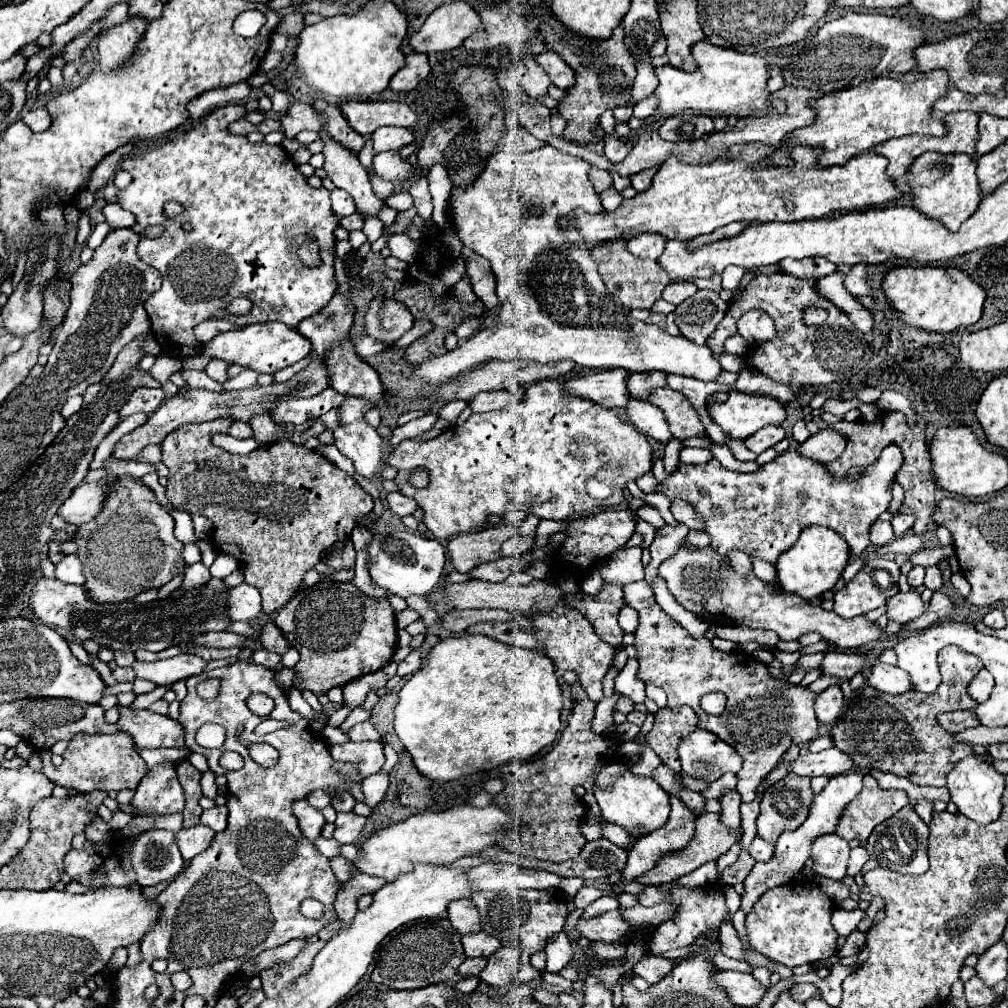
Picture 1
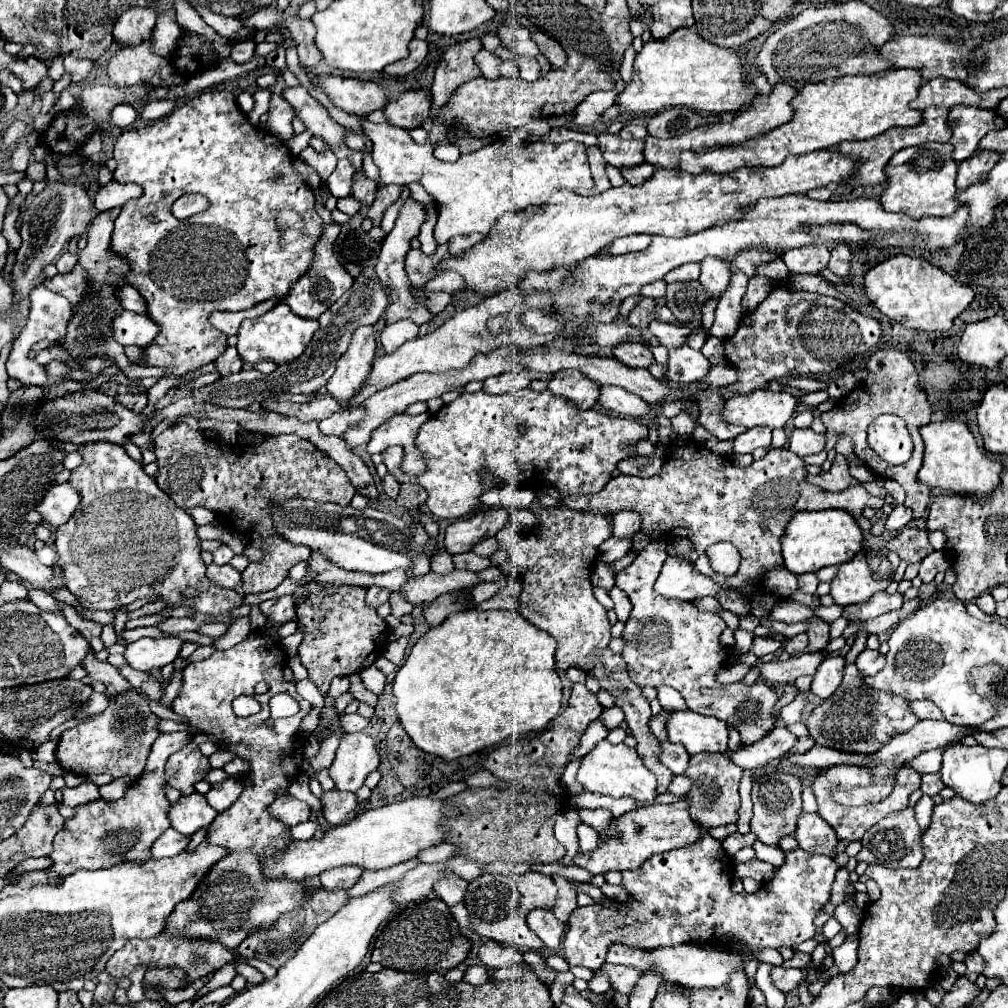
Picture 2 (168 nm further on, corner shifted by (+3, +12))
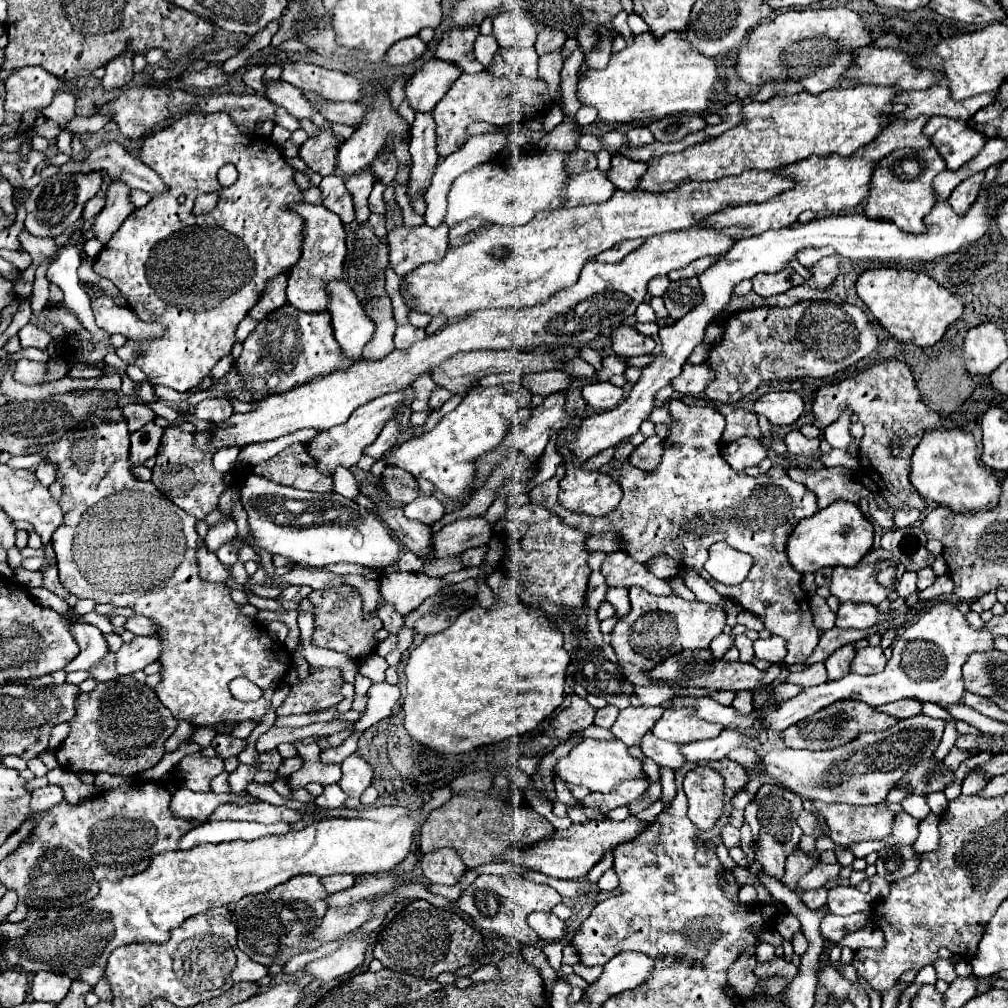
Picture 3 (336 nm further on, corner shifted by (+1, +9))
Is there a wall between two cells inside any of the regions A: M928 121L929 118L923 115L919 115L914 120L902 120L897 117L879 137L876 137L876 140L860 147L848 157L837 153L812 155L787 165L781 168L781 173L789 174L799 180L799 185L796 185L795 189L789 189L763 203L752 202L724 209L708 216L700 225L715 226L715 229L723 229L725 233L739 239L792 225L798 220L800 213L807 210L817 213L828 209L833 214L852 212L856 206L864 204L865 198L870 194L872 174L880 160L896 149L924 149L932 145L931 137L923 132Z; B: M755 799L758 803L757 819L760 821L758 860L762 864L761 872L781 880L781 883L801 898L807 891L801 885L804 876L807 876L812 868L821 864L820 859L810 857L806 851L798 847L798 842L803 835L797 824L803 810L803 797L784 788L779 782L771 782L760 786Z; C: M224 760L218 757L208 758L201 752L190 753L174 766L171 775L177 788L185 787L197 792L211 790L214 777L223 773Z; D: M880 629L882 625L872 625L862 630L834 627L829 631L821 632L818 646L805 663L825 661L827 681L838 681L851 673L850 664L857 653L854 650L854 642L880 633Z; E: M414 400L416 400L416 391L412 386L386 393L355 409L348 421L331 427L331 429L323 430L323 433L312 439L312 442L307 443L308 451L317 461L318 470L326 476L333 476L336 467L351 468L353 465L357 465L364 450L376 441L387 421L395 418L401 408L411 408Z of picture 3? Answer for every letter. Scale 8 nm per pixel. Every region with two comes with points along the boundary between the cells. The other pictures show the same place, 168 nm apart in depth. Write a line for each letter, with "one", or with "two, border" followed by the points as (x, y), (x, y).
A: one
B: two, border (797, 846), (788, 854), (784, 861), (781, 879)
C: one
D: two, border (852, 644), (848, 643), (836, 649), (824, 660)
E: one

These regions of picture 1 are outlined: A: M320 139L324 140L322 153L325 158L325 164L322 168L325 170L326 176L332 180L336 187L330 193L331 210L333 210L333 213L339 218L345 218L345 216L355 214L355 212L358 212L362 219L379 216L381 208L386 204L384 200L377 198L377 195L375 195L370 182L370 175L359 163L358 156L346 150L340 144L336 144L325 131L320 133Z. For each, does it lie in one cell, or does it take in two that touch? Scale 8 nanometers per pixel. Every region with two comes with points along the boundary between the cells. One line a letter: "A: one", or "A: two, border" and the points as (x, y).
A: two, border (336, 188), (342, 189), (353, 200), (356, 211)

